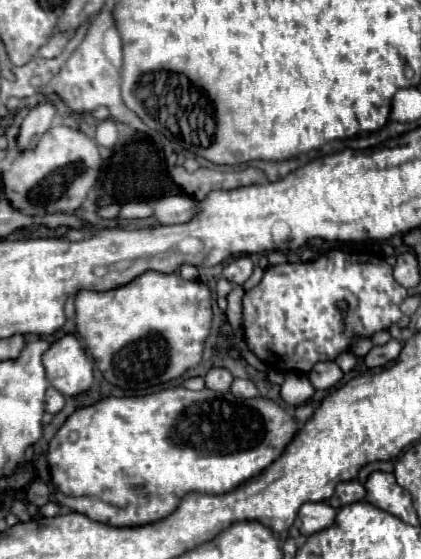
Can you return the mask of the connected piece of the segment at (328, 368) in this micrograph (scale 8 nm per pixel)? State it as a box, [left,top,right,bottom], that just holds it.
[304,361,342,389]

